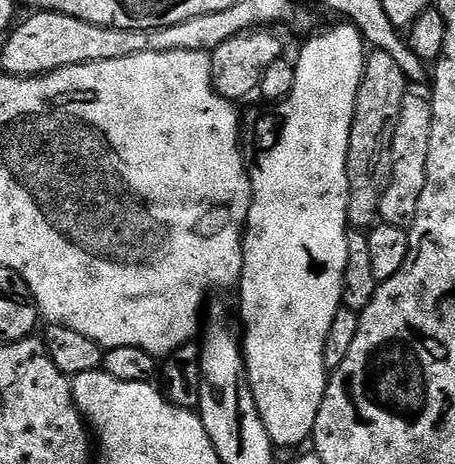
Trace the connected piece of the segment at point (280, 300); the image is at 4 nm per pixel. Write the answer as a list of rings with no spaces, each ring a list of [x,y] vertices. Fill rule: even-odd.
[[[339,24],[316,38],[311,38],[303,46],[299,58],[294,59],[295,83],[293,92],[282,102],[274,103],[271,110],[251,110],[241,118],[241,149],[247,164],[247,175],[251,181],[251,207],[247,217],[247,229],[243,231],[243,274],[239,278],[239,310],[243,313],[243,326],[247,329],[241,338],[241,349],[247,364],[247,379],[251,382],[253,400],[257,404],[257,412],[265,424],[265,432],[269,432],[272,443],[276,447],[299,446],[310,439],[315,433],[317,412],[321,408],[321,400],[327,391],[329,371],[325,364],[325,340],[329,336],[329,328],[333,324],[333,316],[343,306],[343,277],[345,264],[349,260],[349,244],[347,232],[349,223],[349,176],[347,175],[347,153],[349,152],[349,136],[357,104],[357,92],[363,79],[363,63],[365,61],[365,43],[359,29],[350,24]]]

